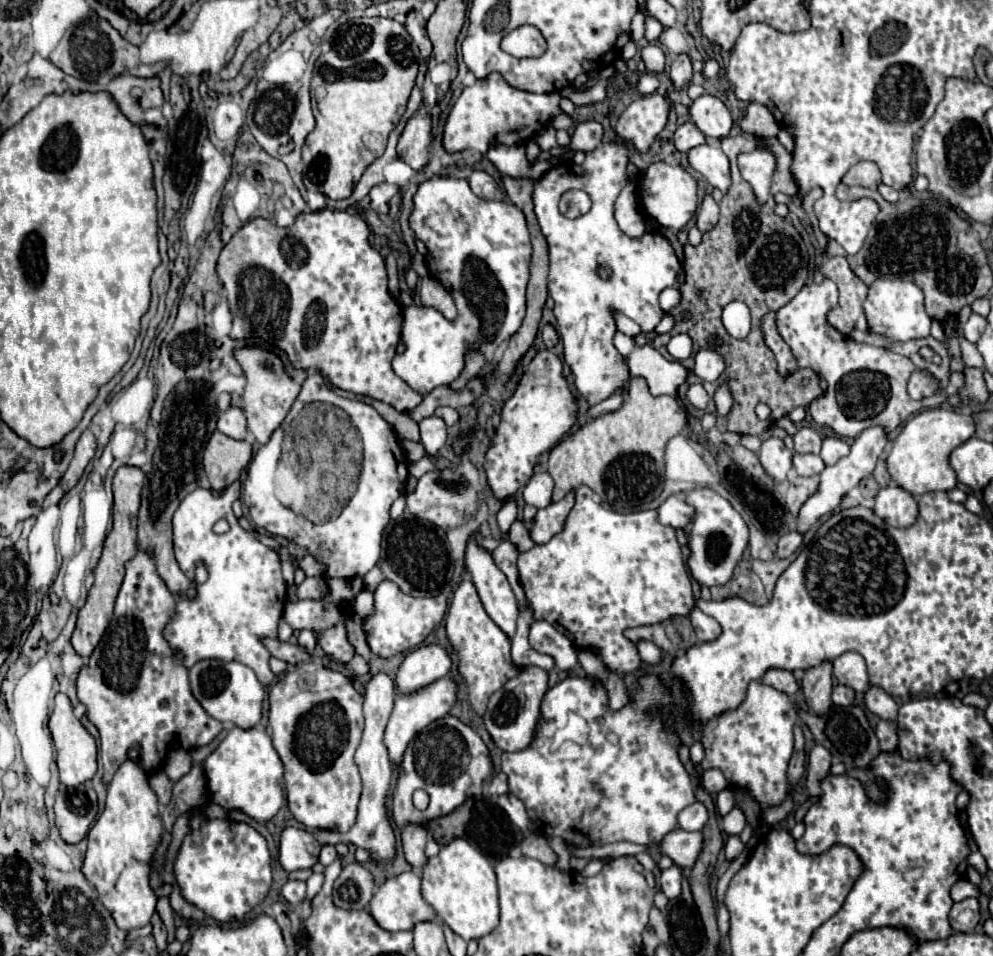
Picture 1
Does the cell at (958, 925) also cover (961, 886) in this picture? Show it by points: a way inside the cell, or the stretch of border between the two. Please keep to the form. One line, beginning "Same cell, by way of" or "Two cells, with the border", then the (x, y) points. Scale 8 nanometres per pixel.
Two cells, with the border (955, 903), (961, 902), (966, 898), (980, 898)

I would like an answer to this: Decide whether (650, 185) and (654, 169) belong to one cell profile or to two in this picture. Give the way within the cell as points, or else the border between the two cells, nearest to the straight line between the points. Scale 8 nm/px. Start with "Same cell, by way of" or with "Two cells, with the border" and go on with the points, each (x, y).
Same cell, by way of (656, 183)

